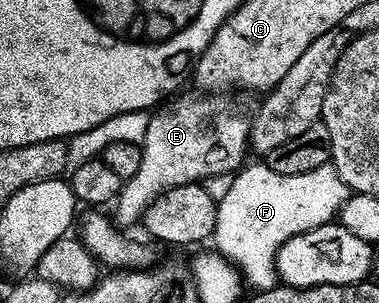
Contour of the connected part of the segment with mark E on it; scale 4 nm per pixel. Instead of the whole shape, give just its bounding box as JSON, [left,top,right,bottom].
[114,92,250,227]

